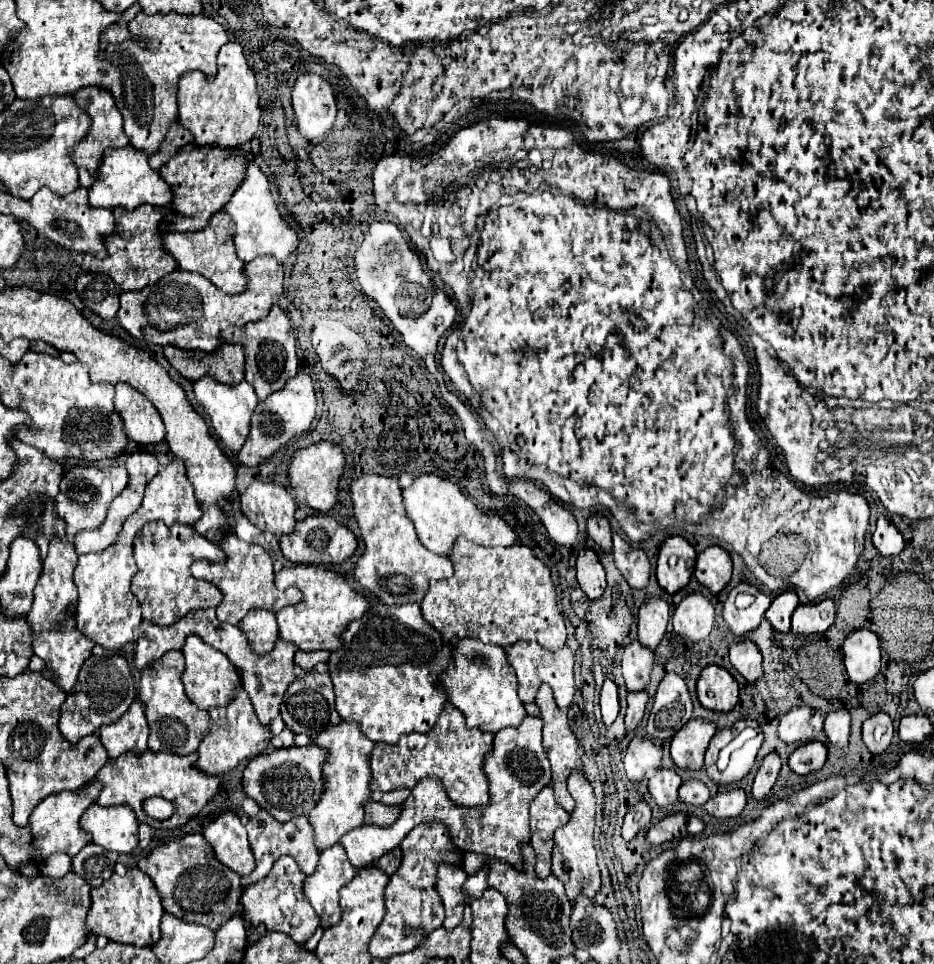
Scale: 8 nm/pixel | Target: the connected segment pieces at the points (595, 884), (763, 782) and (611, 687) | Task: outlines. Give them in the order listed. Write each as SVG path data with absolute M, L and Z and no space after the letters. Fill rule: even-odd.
M573 772L567 780L569 794L575 800L575 810L571 812L571 820L555 832L555 848L553 848L553 876L565 886L565 894L571 902L577 896L585 894L595 898L601 888L601 876L597 868L597 852L593 846L593 828L595 828L595 794L591 784L581 772Z
M767 754L757 770L757 776L755 776L755 782L753 782L753 798L755 800L761 800L775 784L777 780L777 774L779 774L779 768L781 768L781 760L777 754Z
M609 678L603 682L601 688L601 714L603 714L603 724L611 726L613 720L619 714L619 698L617 698L617 686Z

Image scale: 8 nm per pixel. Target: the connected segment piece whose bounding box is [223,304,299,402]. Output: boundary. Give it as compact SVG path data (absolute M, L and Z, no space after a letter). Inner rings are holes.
M275 304L271 312L257 322L245 324L243 328L233 328L223 332L225 342L237 342L245 348L245 380L253 384L259 400L263 402L269 394L285 388L287 380L299 372L299 360L295 354L295 336L289 326L285 312Z

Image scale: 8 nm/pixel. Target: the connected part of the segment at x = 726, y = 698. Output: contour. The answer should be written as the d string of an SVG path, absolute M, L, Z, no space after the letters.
M715 664L703 668L697 682L697 696L705 708L729 712L737 704L737 694L739 684L725 668Z

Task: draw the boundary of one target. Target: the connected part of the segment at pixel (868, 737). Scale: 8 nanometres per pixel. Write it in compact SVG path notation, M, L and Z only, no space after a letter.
M877 712L863 722L863 742L871 754L881 754L893 738L893 722L885 712Z

